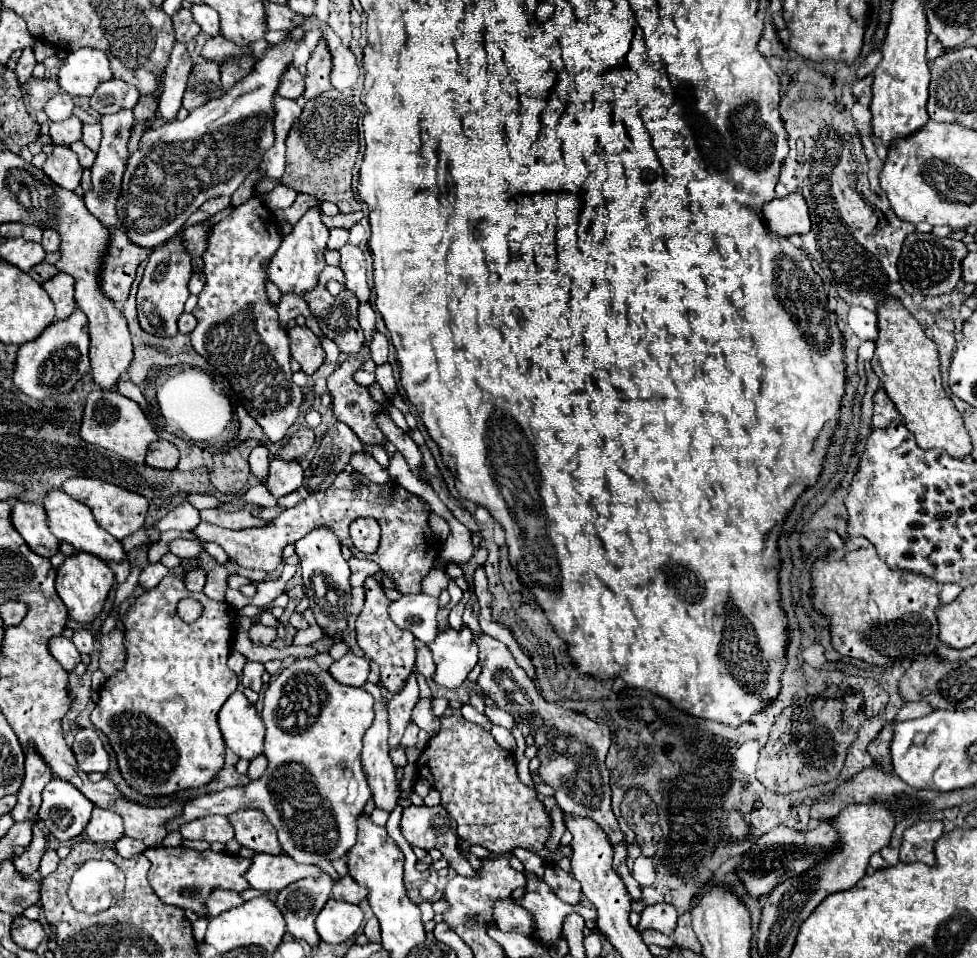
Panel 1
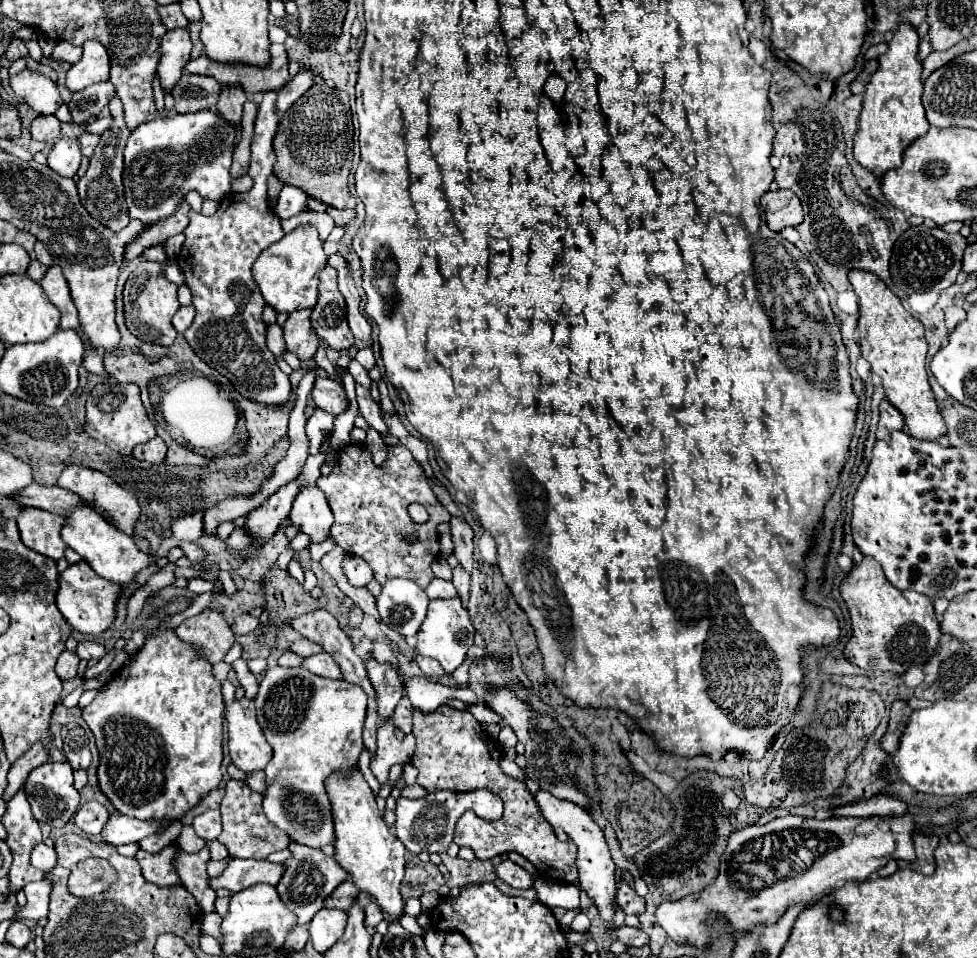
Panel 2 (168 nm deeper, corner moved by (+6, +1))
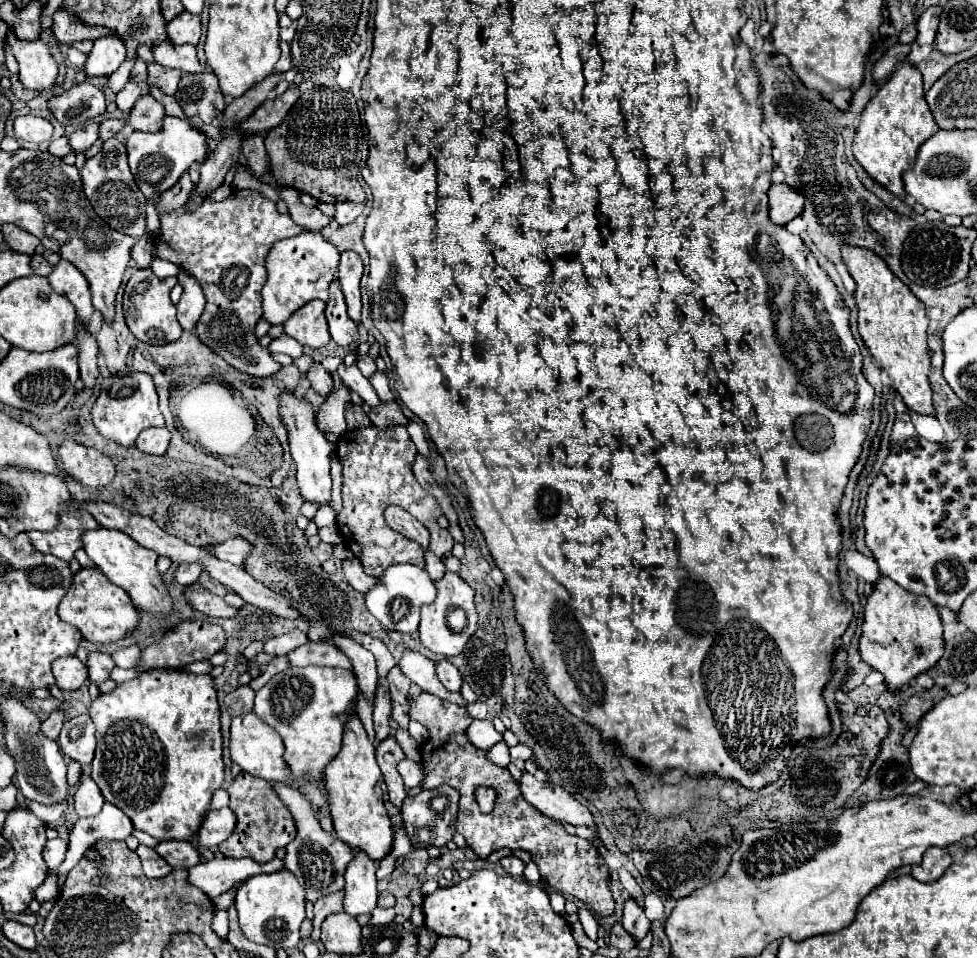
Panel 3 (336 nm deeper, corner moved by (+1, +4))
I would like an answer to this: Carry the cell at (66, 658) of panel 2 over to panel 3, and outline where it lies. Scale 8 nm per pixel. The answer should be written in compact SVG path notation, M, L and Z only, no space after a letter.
M77 656L59 658L53 662L53 676L55 676L55 684L61 690L71 692L77 690L87 680L87 666Z

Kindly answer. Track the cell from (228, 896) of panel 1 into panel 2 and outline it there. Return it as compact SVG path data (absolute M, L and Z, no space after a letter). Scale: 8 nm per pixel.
M208 847L200 849L198 853L184 853L180 851L176 859L176 869L178 875L184 883L184 887L190 891L190 895L200 903L200 909L204 913L214 913L214 901L216 901L216 891L208 887L208 873L206 873L206 863L210 859Z

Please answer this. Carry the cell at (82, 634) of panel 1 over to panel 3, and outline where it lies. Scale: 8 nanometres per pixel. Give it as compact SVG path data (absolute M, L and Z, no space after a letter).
M91 652L89 654L89 680L93 684L105 682L113 668L115 668L115 662L113 662L111 656L101 654L101 652Z

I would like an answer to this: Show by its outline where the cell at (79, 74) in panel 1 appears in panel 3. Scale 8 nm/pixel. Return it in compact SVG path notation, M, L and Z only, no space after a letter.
M117 36L97 38L95 46L87 58L85 72L87 76L109 76L113 74L119 64L125 60L125 42Z

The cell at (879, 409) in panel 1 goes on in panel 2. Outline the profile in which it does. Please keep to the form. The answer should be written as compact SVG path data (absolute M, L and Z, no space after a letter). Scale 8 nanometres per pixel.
M884 399L880 403L880 421L878 421L876 437L882 439L882 441L888 441L890 439L890 431L902 429L902 427L904 427L904 419L902 419L900 411L894 409L888 399Z

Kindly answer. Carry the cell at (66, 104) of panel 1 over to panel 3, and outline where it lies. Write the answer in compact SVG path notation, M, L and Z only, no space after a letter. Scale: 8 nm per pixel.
M13 30L7 32L3 44L11 48L13 56L19 62L19 80L29 90L49 90L55 86L57 62L51 56L49 44L41 38L37 40L19 40Z

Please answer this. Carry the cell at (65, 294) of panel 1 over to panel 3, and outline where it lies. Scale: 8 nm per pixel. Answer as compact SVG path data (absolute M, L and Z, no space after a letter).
M59 260L59 264L49 274L49 284L55 292L69 298L69 302L77 308L77 320L87 324L93 314L93 304L85 276L67 260Z

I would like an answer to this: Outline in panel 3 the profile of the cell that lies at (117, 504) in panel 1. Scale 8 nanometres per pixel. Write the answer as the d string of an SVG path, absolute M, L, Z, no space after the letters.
M65 440L59 446L63 470L85 486L107 486L115 476L115 466L97 448L87 448L75 440Z

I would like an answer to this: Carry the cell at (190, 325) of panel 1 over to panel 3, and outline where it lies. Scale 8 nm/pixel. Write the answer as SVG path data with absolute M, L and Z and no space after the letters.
M179 272L177 280L183 286L183 294L177 304L177 320L183 330L195 330L205 308L203 290L197 280L193 280L193 276L189 276L187 272Z

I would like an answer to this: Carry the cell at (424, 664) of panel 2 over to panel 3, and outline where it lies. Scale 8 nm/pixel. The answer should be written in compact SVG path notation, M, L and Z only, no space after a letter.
M441 660L437 662L437 678L443 682L443 686L451 692L459 692L461 686L463 686L463 680L461 680L461 674L459 670L447 662L447 660Z

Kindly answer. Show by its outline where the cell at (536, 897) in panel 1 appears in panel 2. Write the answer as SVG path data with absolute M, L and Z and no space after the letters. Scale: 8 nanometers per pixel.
M500 861L496 865L496 875L498 875L498 879L512 885L514 889L532 889L530 873L512 861Z

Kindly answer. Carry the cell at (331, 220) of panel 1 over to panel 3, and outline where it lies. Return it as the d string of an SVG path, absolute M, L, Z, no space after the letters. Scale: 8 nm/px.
M343 202L343 204L337 204L335 208L337 208L337 222L341 226L353 222L365 210L363 204L355 204L355 202Z

